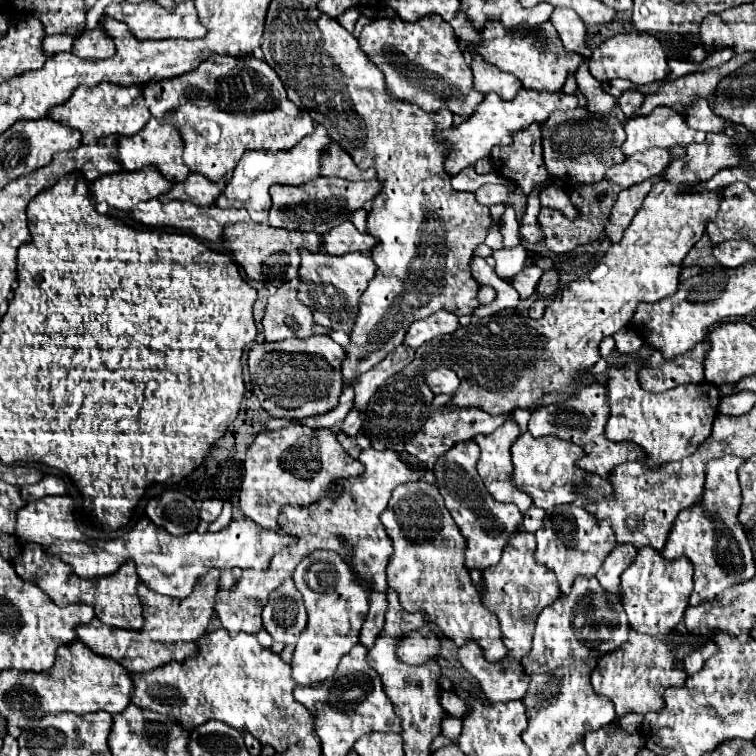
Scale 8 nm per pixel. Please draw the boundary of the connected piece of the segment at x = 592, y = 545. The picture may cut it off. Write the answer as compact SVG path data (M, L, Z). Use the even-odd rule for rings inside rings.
M570 505L568 509L550 515L544 525L546 527L536 533L538 549L534 555L536 561L542 561L546 569L550 569L556 575L562 593L570 593L576 577L580 575L594 577L596 571L602 567L604 559L608 557L608 553L616 547L608 521L598 523L594 515L590 515L580 505Z

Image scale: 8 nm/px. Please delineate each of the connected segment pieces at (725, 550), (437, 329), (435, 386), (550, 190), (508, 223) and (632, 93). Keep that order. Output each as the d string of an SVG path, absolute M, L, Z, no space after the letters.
M722 457L712 459L706 465L706 483L702 499L688 509L680 511L674 529L660 549L664 557L688 557L694 565L694 591L690 595L690 605L700 605L712 601L720 591L754 577L754 557L750 549L748 535L738 521L738 509L742 503L738 469L744 465L742 457Z
M438 311L426 319L414 321L406 331L404 345L418 349L422 343L426 343L438 335L454 333L456 329L458 329L458 317L454 313L448 313L448 311Z
M438 367L434 371L426 371L424 373L424 381L432 389L434 395L438 395L438 393L452 395L458 389L458 385L460 385L460 379L448 367Z
M556 179L554 185L546 187L546 189L540 193L540 201L542 201L542 205L546 205L546 207L552 207L552 209L562 211L568 219L576 219L576 217L578 217L578 211L572 207L566 191L562 189L562 181L560 181L560 179Z
M506 205L506 213L502 215L500 233L504 235L504 247L514 247L514 245L520 243L520 239L518 239L518 219L516 219L514 209L510 205Z
M628 89L628 91L622 91L618 103L620 103L620 109L626 113L626 115L632 115L640 105L642 105L642 93L638 89Z

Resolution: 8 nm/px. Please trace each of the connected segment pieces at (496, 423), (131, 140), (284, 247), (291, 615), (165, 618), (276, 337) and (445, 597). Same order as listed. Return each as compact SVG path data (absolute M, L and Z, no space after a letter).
M440 407L440 411L436 411L424 425L422 429L406 443L406 451L412 453L414 457L418 457L420 461L424 461L428 467L434 465L434 461L444 455L448 449L452 449L452 445L460 443L460 441L468 441L472 439L474 435L482 433L482 435L488 435L492 433L494 429L498 429L510 415L488 415L486 411L480 411L480 409L456 409L456 411L444 411Z
M154 117L144 125L144 129L132 137L118 137L118 155L116 161L120 161L120 167L124 171L138 171L142 167L156 167L168 181L178 183L184 181L190 173L190 169L182 161L184 145L180 139L180 133L170 123L158 123Z
M252 221L224 225L224 239L228 241L228 249L236 257L236 263L244 269L244 273L252 281L260 281L260 283L268 281L274 285L282 285L296 277L298 261L300 261L298 249L320 251L320 237L316 233L272 229L270 225L260 225Z
M286 579L270 595L268 605L262 611L262 621L274 641L284 645L294 645L298 641L298 635L306 627L306 609L302 593L294 587L292 579Z
M210 571L204 575L198 583L196 589L186 597L186 599L172 599L164 597L160 593L152 593L146 585L138 585L138 597L142 603L142 613L144 613L144 625L140 633L150 633L154 629L166 629L176 641L196 641L206 633L206 627L210 623L210 617L214 615L214 595L218 589L218 571Z
M282 285L270 299L262 321L266 341L282 341L290 337L306 339L312 335L330 335L330 329L316 325L312 309L296 299L296 289Z
M414 481L398 485L390 497L388 509L380 515L388 537L394 543L394 555L388 563L388 585L390 589L398 591L400 605L406 611L424 611L432 623L438 625L438 629L444 633L444 637L452 639L458 647L466 645L468 641L478 643L484 649L484 657L488 661L500 661L506 657L508 649L502 641L502 631L496 621L496 615L484 609L482 595L476 589L468 569L464 567L464 551L466 541L460 533L460 529L454 525L448 509L444 507L444 499L436 485L430 485L426 481Z

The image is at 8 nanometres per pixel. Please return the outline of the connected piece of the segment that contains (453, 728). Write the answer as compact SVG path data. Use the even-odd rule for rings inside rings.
M444 717L442 721L442 735L456 741L462 731L462 719L460 717Z

